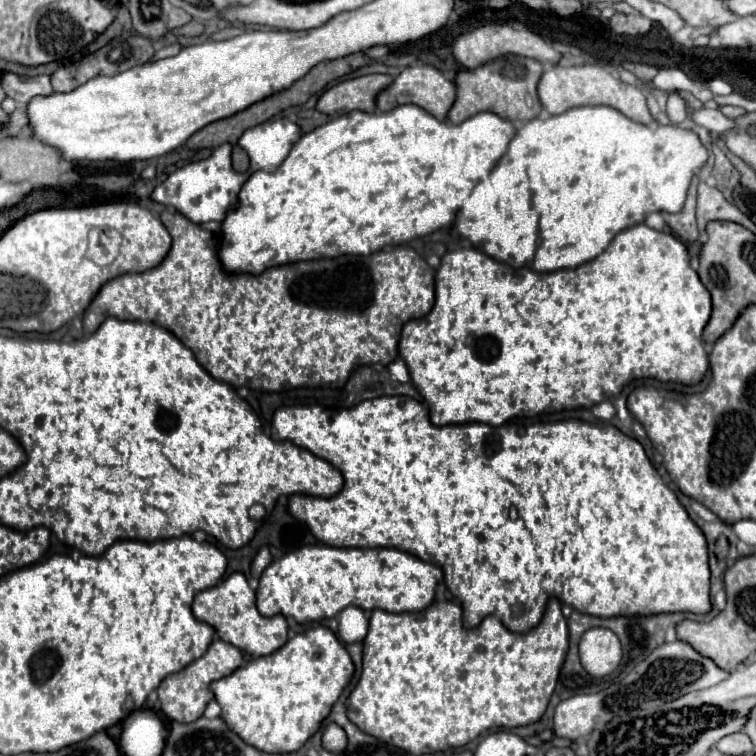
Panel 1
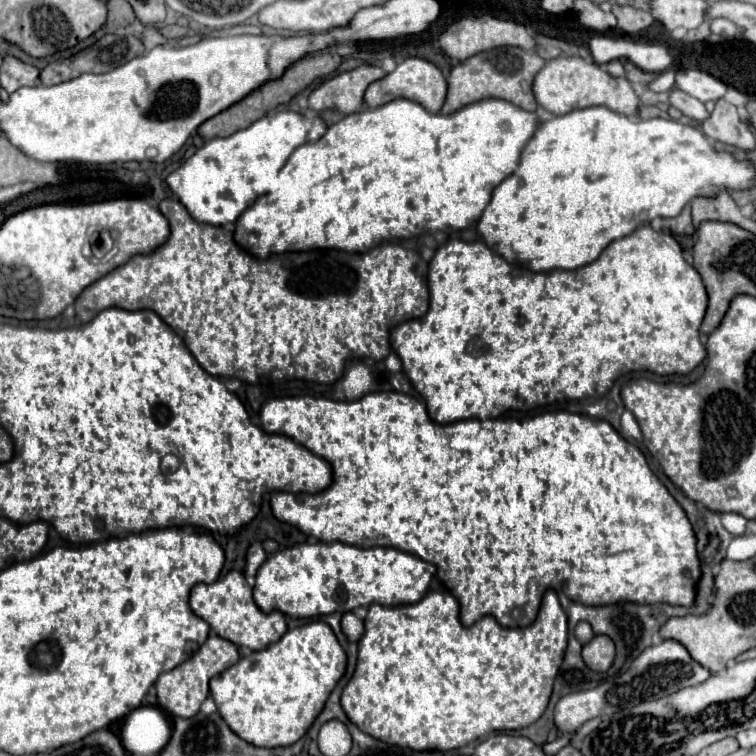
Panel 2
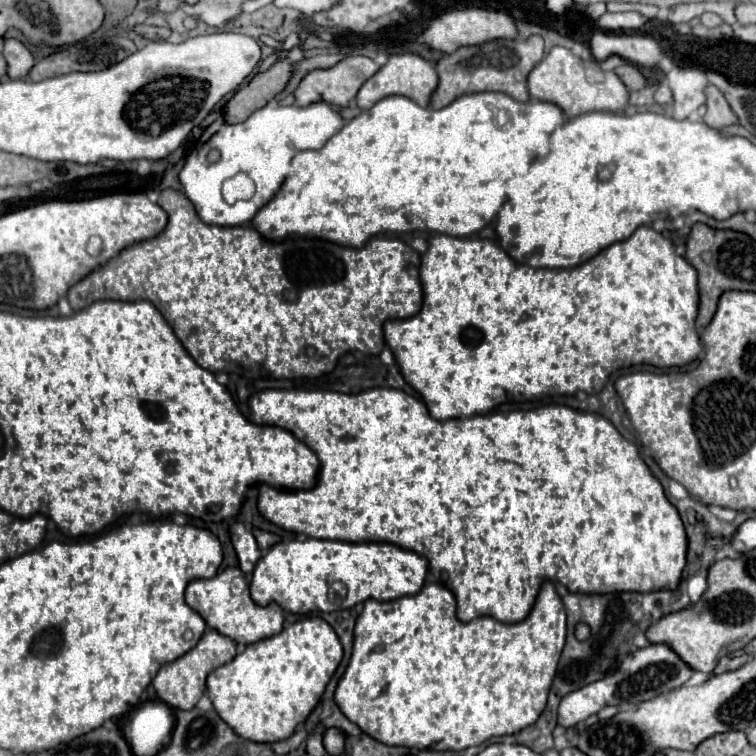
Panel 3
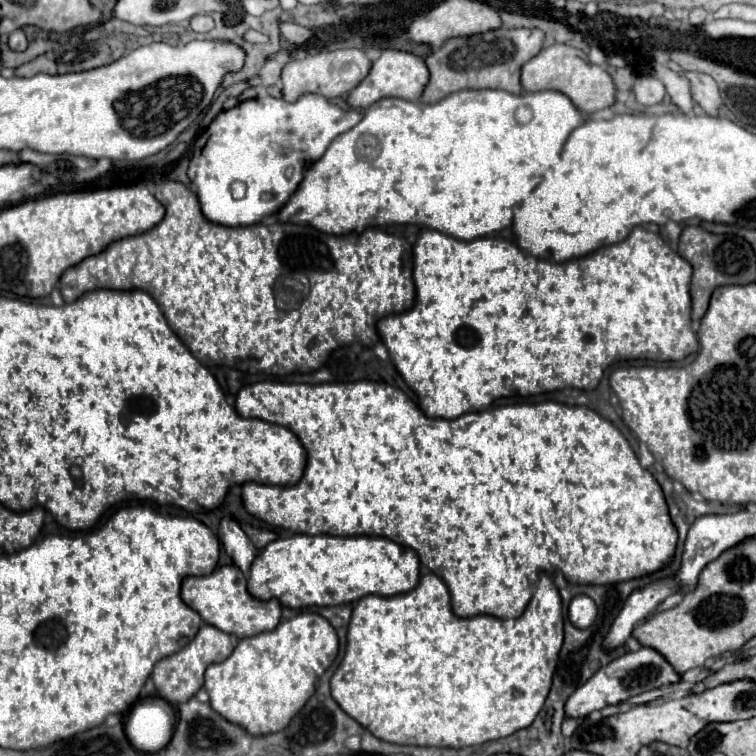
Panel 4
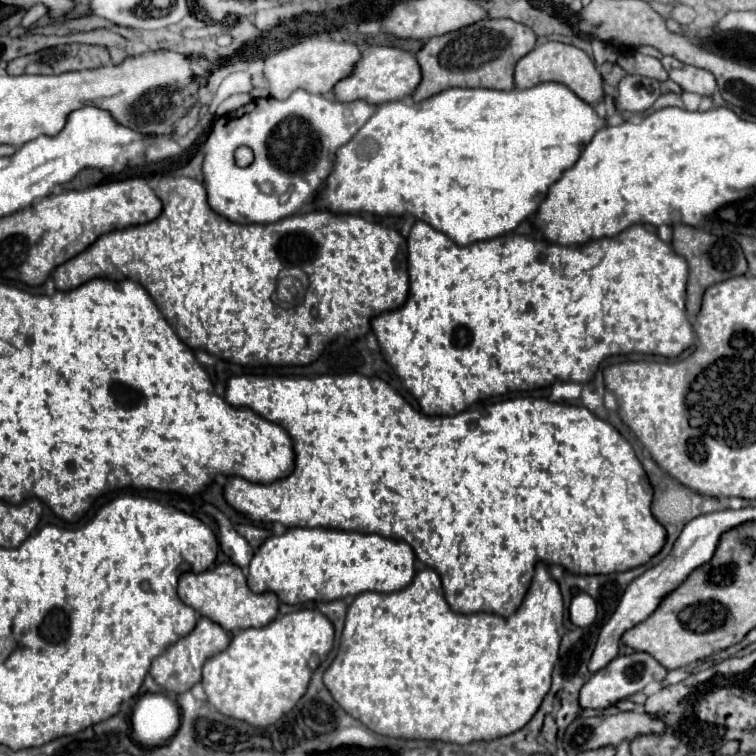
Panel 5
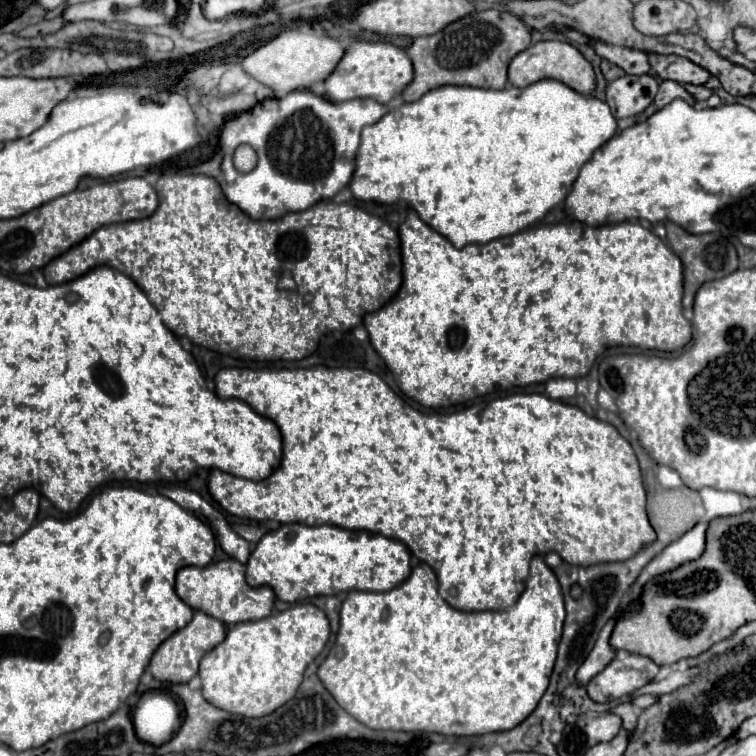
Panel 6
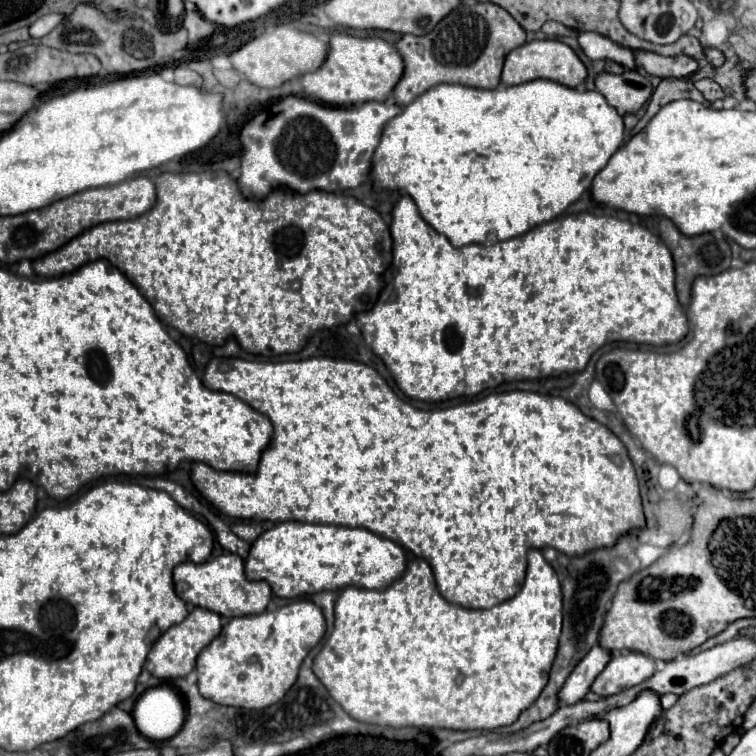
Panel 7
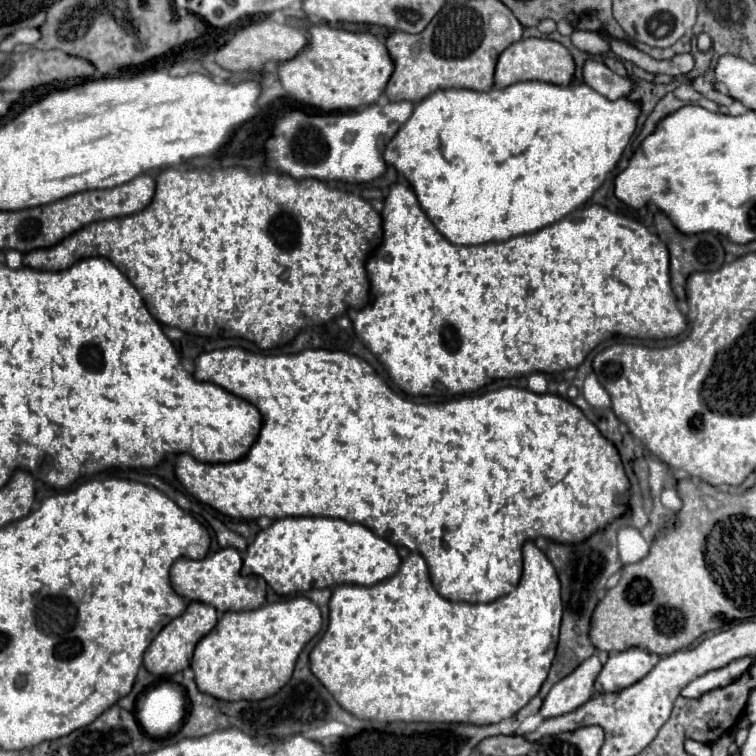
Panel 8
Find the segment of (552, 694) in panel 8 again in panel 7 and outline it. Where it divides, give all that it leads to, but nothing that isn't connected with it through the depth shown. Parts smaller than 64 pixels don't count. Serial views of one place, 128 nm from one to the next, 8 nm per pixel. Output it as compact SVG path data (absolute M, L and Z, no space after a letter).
M596 644L568 676L566 684L558 694L560 704L576 704L584 700L584 694L590 690L590 684L604 670L608 662L610 662L610 652L604 650L600 644Z

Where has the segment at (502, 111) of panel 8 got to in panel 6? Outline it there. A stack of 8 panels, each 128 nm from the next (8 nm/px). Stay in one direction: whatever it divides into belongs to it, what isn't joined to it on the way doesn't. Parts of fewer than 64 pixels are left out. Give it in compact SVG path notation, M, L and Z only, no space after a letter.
M540 80L526 88L506 86L504 90L484 90L484 88L470 88L470 86L440 86L436 90L426 92L416 102L392 108L378 122L374 122L362 130L362 144L354 158L354 176L348 184L348 188L352 192L352 198L362 200L362 202L378 202L378 204L406 202L408 206L412 206L418 212L418 216L428 226L432 226L436 232L446 236L456 248L464 248L468 244L486 244L490 240L510 236L510 234L524 230L526 226L538 222L548 210L558 206L564 200L564 196L568 194L580 168L590 160L594 150L598 150L614 134L616 134L616 118L612 116L606 102L602 102L598 98L586 98L558 80Z

